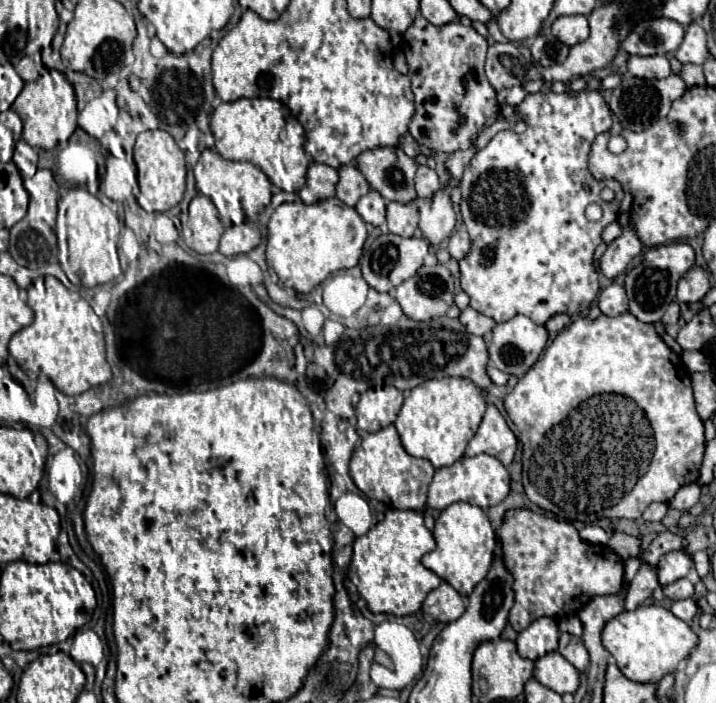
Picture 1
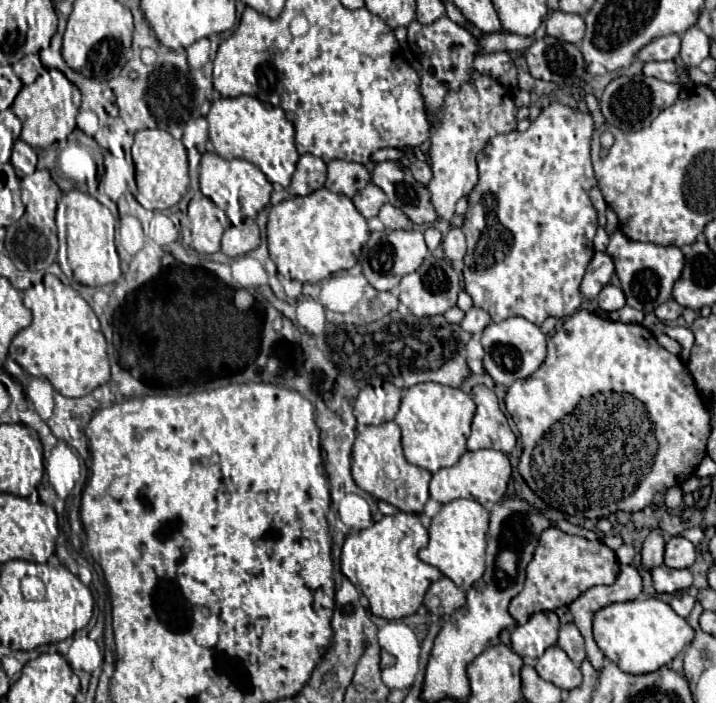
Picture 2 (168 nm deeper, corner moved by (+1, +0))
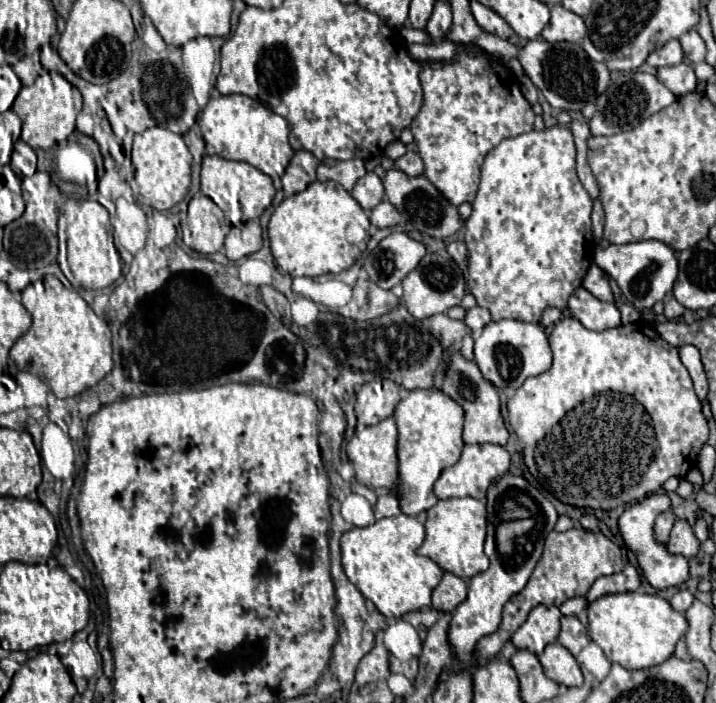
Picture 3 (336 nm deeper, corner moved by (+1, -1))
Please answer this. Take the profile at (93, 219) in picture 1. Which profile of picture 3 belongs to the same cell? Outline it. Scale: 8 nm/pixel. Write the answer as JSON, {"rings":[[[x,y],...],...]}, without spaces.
{"rings":[[[78,201],[72,211],[58,220],[58,265],[70,283],[84,289],[104,289],[122,275],[122,259],[112,243],[108,211],[98,201]]]}

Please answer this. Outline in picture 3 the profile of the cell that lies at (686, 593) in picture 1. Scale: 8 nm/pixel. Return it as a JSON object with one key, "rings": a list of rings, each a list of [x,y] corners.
{"rings":[[[656,493],[656,495],[650,495],[646,499],[642,499],[640,503],[632,505],[630,509],[624,511],[624,515],[620,517],[618,521],[618,529],[620,529],[620,535],[624,539],[624,543],[628,545],[630,551],[636,553],[638,557],[638,563],[648,579],[648,583],[660,591],[660,589],[670,589],[670,587],[678,587],[682,583],[686,583],[690,579],[690,573],[688,573],[688,559],[684,559],[682,555],[668,555],[666,547],[656,543],[654,541],[654,521],[656,517],[662,513],[662,511],[668,511],[670,509],[670,499],[666,493]]]}

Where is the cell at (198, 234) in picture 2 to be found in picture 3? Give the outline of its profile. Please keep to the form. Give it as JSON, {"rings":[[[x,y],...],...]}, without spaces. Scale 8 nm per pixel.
{"rings":[[[196,195],[188,203],[187,219],[181,222],[182,240],[198,253],[210,255],[222,249],[224,231],[216,217],[216,205],[204,195]]]}

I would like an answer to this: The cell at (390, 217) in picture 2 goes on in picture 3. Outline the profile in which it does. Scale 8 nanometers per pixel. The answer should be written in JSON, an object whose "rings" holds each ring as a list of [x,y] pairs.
{"rings":[[[384,199],[378,207],[374,207],[370,211],[370,223],[380,229],[396,227],[400,223],[400,213],[396,211],[396,207],[392,207],[392,203],[388,199]]]}

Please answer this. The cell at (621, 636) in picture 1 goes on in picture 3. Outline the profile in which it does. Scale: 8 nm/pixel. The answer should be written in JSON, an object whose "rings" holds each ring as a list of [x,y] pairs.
{"rings":[[[616,593],[616,595],[604,595],[588,605],[588,633],[596,645],[602,647],[604,655],[612,663],[620,663],[626,669],[644,669],[664,663],[664,659],[674,655],[676,643],[686,635],[688,621],[682,613],[674,611],[670,603],[658,595],[646,595],[646,593]]]}

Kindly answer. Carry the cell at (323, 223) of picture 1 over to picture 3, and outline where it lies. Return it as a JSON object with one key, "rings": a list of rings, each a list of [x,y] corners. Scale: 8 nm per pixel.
{"rings":[[[312,183],[306,191],[286,197],[268,223],[270,249],[278,269],[290,277],[318,277],[352,267],[368,243],[368,215],[338,183]]]}

